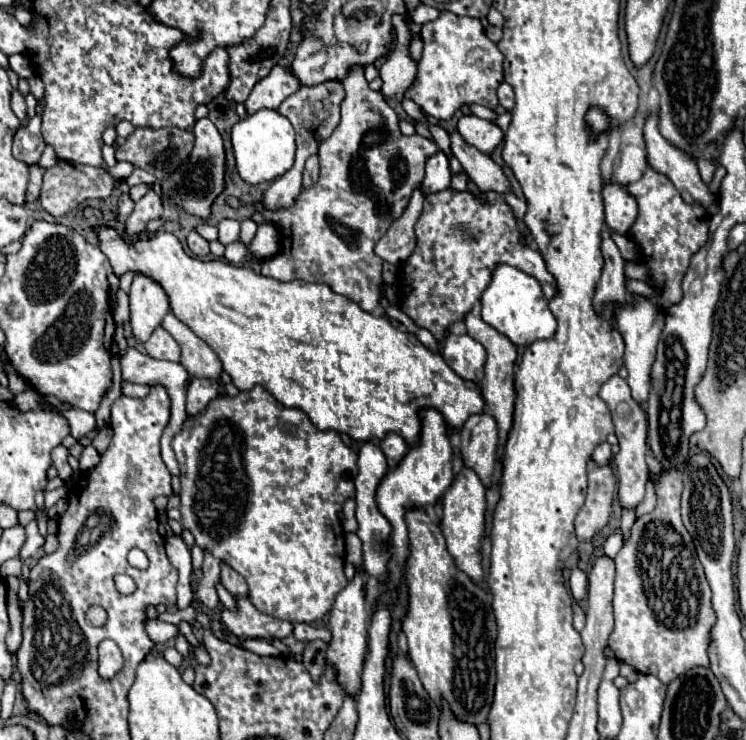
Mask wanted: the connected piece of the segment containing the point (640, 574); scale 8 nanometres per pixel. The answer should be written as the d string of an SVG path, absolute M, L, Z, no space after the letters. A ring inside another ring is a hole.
M670 468L670 470L664 470L660 472L658 480L656 480L656 496L658 496L658 504L654 508L654 512L650 514L644 514L644 516L638 516L634 526L630 528L630 536L628 540L622 544L620 552L616 554L614 562L616 562L616 586L614 586L614 620L616 620L616 626L614 626L614 632L610 634L610 640L608 640L608 646L614 650L614 656L616 660L636 668L640 674L654 674L656 678L660 678L664 684L670 684L672 680L676 680L680 674L696 668L696 666L708 666L708 654L706 654L706 648L708 648L708 632L716 620L714 612L712 612L712 606L710 606L710 586L704 578L704 570L702 570L702 564L696 556L696 548L694 548L694 542L688 534L688 530L684 528L681 517L681 494L682 494L682 473L678 472L676 468Z

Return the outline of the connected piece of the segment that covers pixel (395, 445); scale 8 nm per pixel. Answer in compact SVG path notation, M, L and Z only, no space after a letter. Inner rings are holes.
M388 432L382 440L380 440L380 448L388 460L388 466L390 468L396 468L396 464L402 460L404 452L408 450L408 444L406 440L400 436L400 434L394 434L394 432Z

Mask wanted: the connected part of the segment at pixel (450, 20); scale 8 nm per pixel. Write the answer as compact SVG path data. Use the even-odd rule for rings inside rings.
M442 12L438 20L422 26L420 36L424 40L424 52L418 64L416 82L406 92L408 98L412 98L426 114L438 120L452 118L464 102L476 102L490 110L498 106L496 88L504 80L504 56L498 50L498 46L486 36L480 20L470 16L456 16L452 12ZM460 86L462 94L458 90Z

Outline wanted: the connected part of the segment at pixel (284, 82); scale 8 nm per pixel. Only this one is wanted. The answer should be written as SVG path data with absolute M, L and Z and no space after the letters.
M276 66L270 70L270 74L266 78L262 78L252 88L248 100L244 102L246 114L252 116L260 108L276 110L282 104L282 100L288 98L290 94L294 94L298 88L300 88L300 84L296 84L296 78L286 68Z

